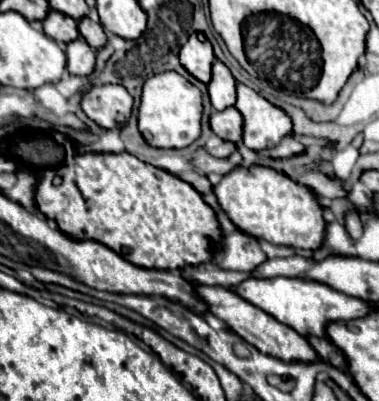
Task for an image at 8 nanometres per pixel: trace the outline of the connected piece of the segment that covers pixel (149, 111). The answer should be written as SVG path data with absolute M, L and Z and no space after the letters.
M176 71L154 75L144 83L138 129L148 145L158 149L184 149L202 133L202 93Z

